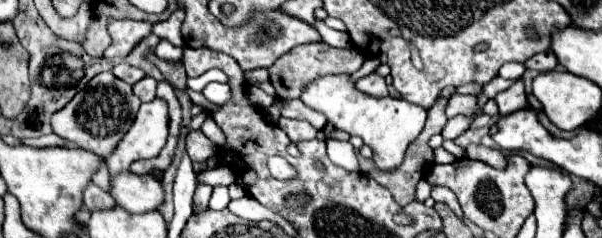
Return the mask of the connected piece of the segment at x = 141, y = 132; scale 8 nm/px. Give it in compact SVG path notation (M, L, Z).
M155 97L149 103L139 107L139 113L117 145L117 149L107 157L109 175L115 177L117 173L129 171L129 165L135 159L149 159L157 157L163 149L169 135L169 111L165 99Z

